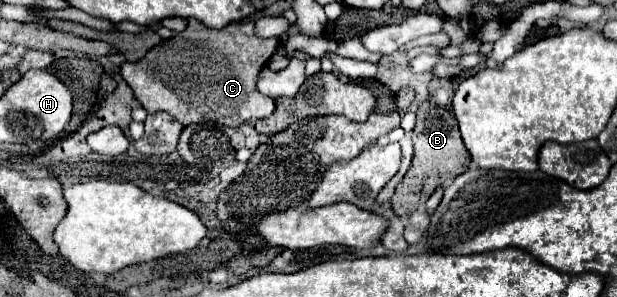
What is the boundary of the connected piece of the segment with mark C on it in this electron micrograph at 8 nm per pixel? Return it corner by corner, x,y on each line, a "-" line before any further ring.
188,20
188,28
176,34
170,40
154,46
142,60
124,62
120,66
122,78
134,90
136,100
144,106
148,114
168,112
182,126
198,124
198,122
218,122
222,126
242,126
244,122
266,118
274,112
274,102
256,90
256,76
262,66
276,52
276,38
258,38
254,34
254,22
232,22
220,30
204,26
198,20

